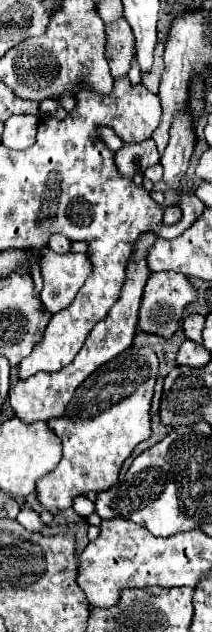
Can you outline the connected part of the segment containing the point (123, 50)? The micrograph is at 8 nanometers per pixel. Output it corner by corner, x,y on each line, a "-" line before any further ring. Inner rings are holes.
125,18
117,20
111,26
105,26
107,30
107,62
111,66
113,78
127,78
131,70
131,62
135,56
135,38
131,34
131,28

